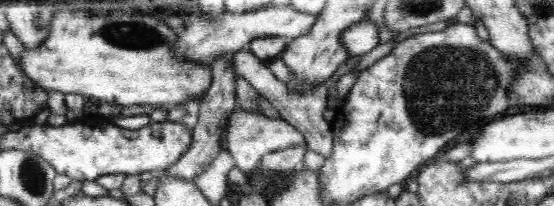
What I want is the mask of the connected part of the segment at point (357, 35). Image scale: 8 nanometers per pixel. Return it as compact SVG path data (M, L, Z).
M368 19L343 30L343 47L349 56L360 56L371 52L379 44L377 25Z

